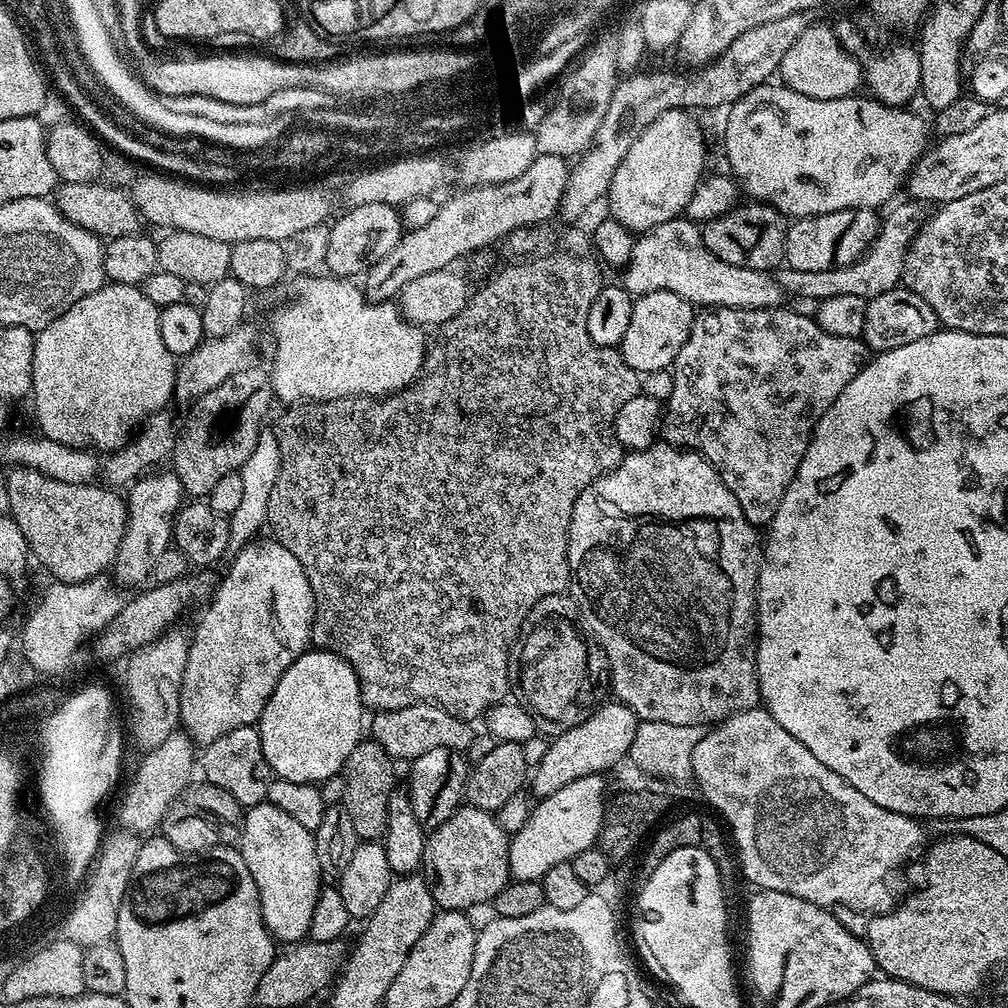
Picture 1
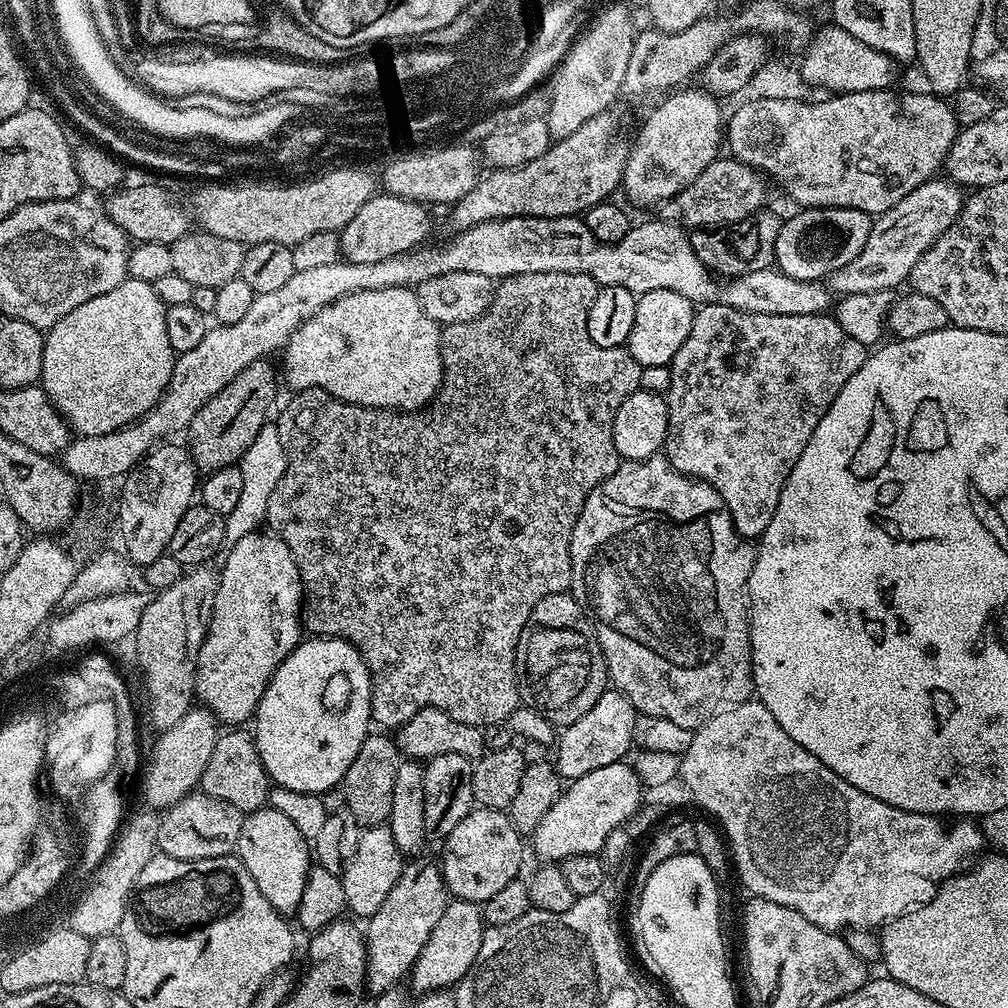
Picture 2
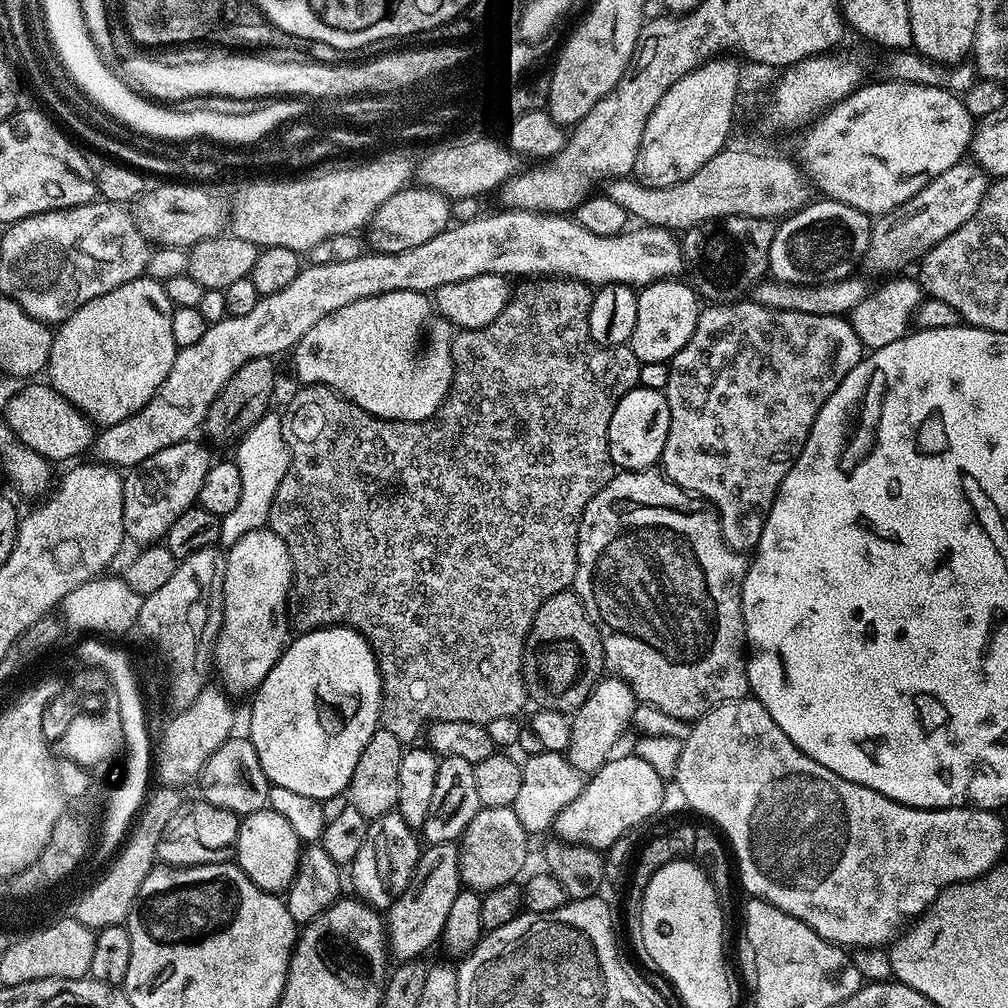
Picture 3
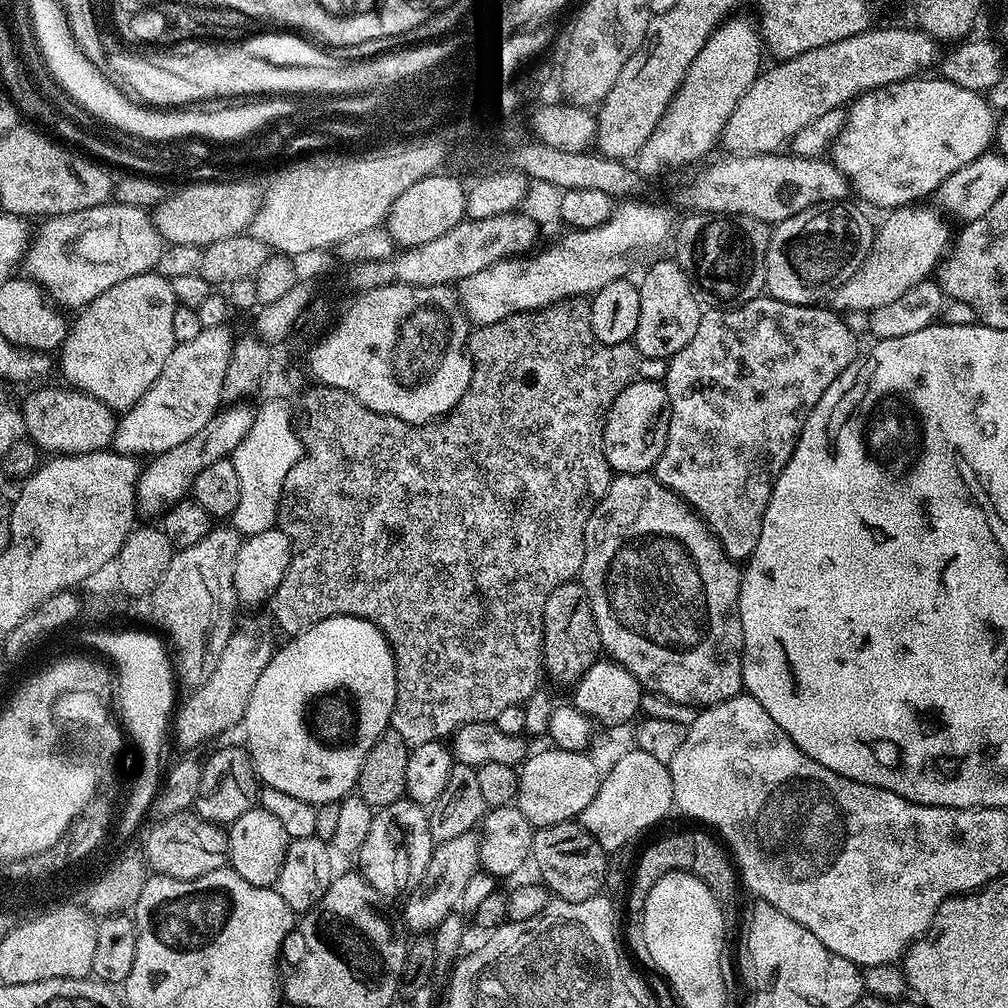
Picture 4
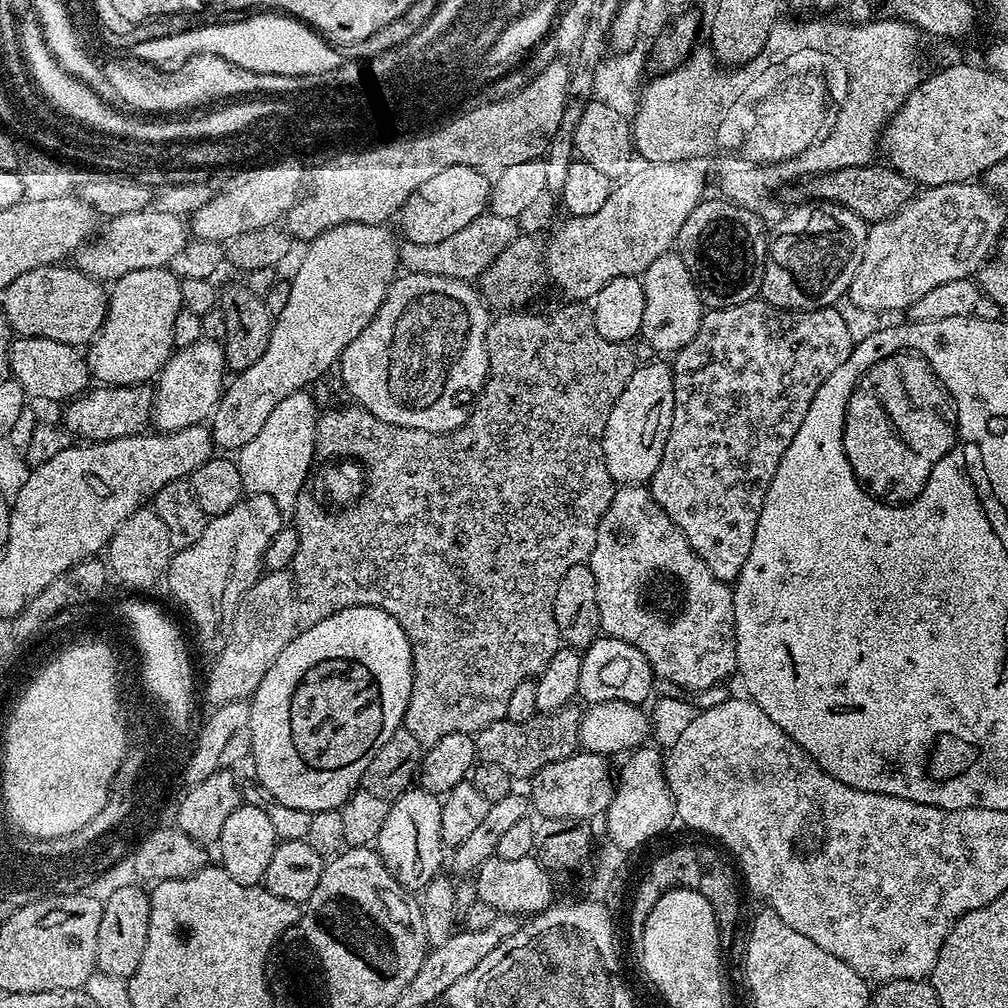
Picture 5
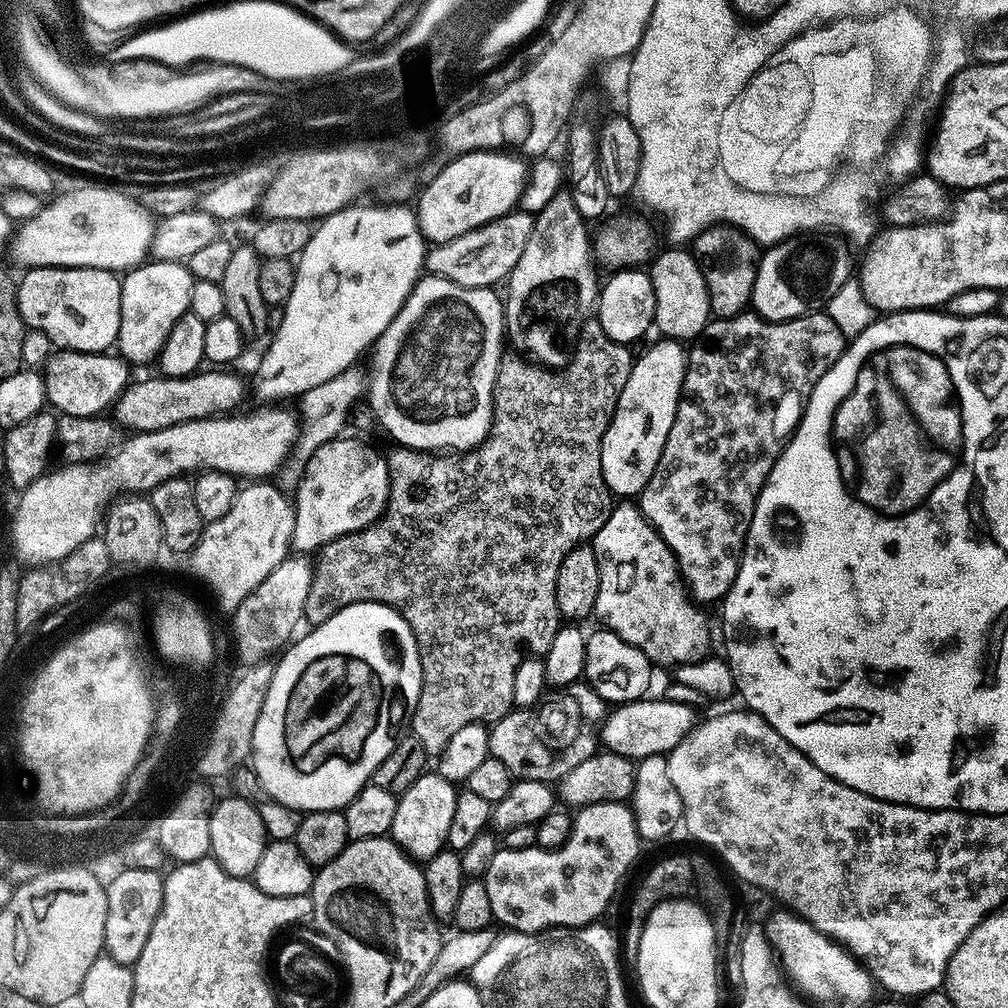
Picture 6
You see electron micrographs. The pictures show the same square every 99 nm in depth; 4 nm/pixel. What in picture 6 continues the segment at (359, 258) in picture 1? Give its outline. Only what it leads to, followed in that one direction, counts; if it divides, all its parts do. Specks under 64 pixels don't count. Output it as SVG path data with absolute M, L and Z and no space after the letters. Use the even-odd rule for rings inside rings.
M504 150L487 152L465 152L455 157L424 189L420 192L420 201L414 204L416 221L425 241L433 245L445 244L486 222L505 216L519 205L526 181L526 164L519 155L509 154Z

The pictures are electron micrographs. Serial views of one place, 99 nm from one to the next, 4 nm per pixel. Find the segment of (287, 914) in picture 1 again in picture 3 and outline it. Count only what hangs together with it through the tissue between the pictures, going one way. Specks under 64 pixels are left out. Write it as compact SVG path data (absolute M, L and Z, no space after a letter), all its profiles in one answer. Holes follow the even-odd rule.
M265 806L241 819L236 835L234 860L250 878L250 882L254 882L264 892L280 894L287 889L296 873L301 851L302 842L298 834L294 834L290 822L286 822L286 818L282 818L282 814L274 809Z

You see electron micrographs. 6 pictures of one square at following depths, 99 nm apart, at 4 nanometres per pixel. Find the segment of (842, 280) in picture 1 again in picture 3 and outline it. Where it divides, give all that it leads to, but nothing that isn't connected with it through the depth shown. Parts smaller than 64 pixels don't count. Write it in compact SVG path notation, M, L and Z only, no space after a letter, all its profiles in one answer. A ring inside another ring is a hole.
M961 162L950 166L946 174L938 174L914 198L905 202L903 210L885 215L872 225L870 261L876 268L892 268L909 255L923 257L929 248L942 238L954 234L978 210L982 198L988 193L989 173L975 162Z

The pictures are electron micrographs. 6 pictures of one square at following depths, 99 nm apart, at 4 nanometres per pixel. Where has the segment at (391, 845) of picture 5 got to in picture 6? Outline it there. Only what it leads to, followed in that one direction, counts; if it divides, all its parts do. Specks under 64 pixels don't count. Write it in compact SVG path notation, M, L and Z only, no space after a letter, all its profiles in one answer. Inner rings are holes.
M439 774L417 778L405 792L399 793L390 839L416 862L434 858L448 843L450 821L454 818L457 785Z

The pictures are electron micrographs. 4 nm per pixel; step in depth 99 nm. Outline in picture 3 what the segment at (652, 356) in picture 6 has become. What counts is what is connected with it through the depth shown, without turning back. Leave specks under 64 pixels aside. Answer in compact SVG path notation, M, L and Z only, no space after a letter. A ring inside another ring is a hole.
M632 388L621 398L618 406L614 406L614 418L610 418L608 445L613 465L629 472L643 472L653 467L663 457L669 430L670 406L667 395L649 388Z

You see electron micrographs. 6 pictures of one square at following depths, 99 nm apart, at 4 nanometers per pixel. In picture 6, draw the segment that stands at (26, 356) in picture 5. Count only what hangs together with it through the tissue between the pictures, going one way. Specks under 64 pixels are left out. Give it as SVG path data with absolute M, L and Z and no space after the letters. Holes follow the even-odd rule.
M56 350L53 353L53 356L48 360L48 365L42 368L42 375L47 403L53 404L51 407L57 413L65 416L99 416L105 411L103 408L111 409L115 405L116 399L122 395L130 383L129 365L119 355L103 352L70 352L67 350Z

